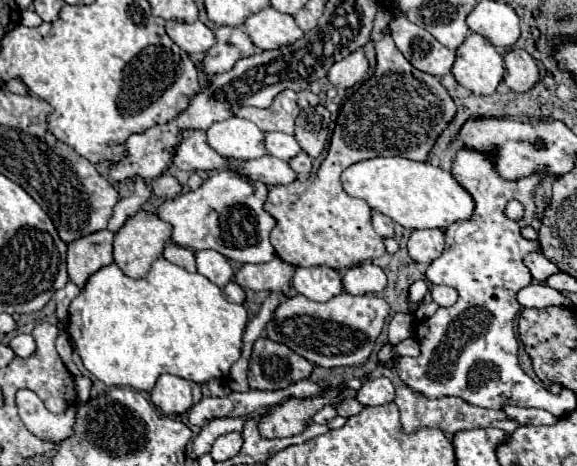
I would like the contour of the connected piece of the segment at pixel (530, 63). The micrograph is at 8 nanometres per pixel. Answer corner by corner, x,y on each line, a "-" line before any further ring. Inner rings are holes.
508,50
504,54
506,74
504,82
514,92
526,92
538,82
538,66
536,60
526,50

